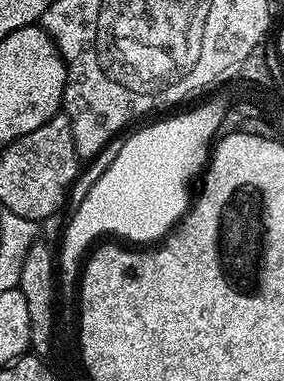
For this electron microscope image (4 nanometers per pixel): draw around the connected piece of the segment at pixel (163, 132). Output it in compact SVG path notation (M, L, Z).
M217 95L188 113L155 121L123 141L117 159L109 164L101 179L93 183L81 203L70 210L71 218L63 233L63 250L57 253L62 292L63 289L71 294L76 292L81 262L96 244L95 237L122 239L127 243L155 243L179 224L193 197L191 180L204 172L225 115L226 103Z

